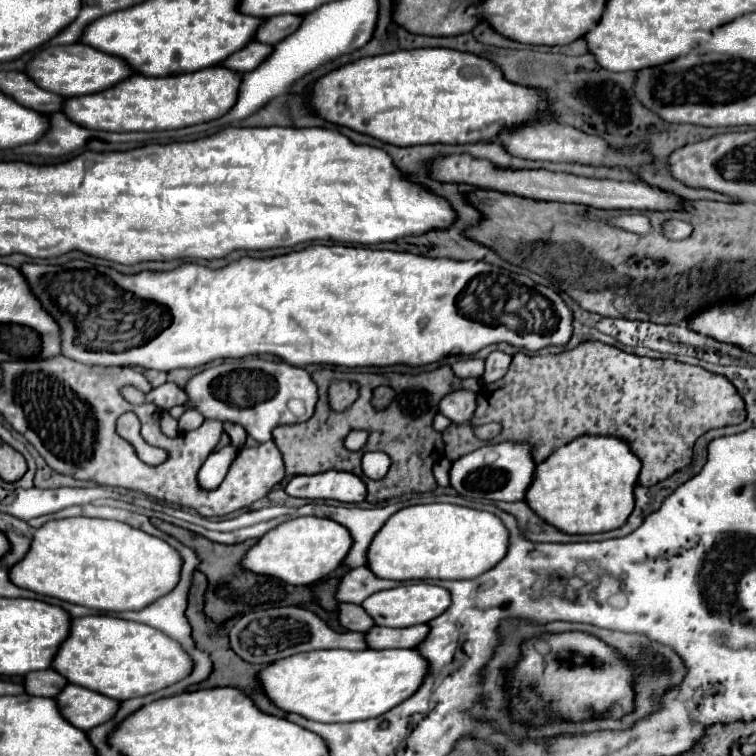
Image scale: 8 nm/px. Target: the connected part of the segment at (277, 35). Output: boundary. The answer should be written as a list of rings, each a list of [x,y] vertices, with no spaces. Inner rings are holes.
[[[279,14],[277,18],[265,18],[255,34],[255,42],[269,42],[269,46],[273,46],[291,32],[295,32],[299,22],[301,18],[295,14]]]

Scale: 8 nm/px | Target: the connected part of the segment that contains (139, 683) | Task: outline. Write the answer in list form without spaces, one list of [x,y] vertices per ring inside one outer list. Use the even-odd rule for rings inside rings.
[[[81,616],[71,620],[69,636],[53,656],[51,668],[71,684],[85,686],[121,702],[179,682],[191,672],[193,662],[181,650],[179,642],[151,626],[113,616]]]

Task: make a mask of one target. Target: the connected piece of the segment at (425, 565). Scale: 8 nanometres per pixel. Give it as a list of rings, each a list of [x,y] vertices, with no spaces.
[[[419,504],[419,506],[407,506],[401,508],[397,514],[393,514],[385,526],[375,534],[373,542],[367,550],[367,568],[379,576],[395,576],[393,580],[465,580],[479,576],[487,570],[491,570],[505,554],[507,554],[509,534],[507,528],[501,524],[499,518],[491,512],[473,510],[465,506],[455,504]]]

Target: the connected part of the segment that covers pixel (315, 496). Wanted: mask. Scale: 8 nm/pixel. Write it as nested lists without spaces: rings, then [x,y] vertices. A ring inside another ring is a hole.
[[[329,470],[313,476],[295,476],[285,492],[297,498],[309,500],[339,500],[339,502],[363,502],[367,488],[363,480],[351,472]]]

